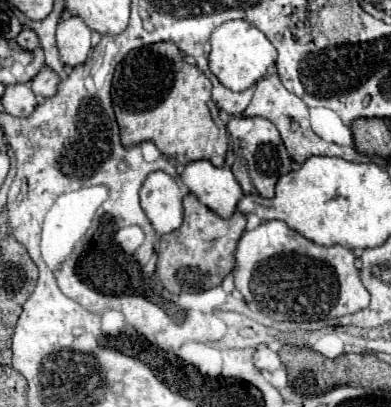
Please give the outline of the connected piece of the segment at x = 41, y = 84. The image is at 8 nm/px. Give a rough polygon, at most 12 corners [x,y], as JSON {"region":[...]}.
{"region":[[44,67],[34,79],[36,95],[54,97],[60,81],[58,73]]}

